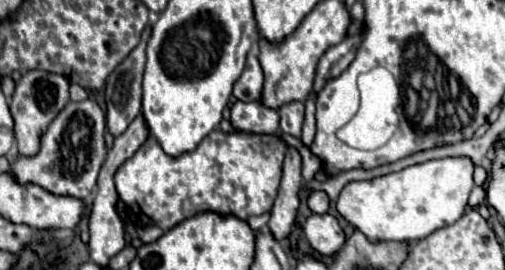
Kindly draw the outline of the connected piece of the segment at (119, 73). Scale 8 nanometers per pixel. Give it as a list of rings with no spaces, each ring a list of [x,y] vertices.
[[[151,26],[141,34],[141,42],[133,52],[109,74],[105,88],[107,102],[107,128],[113,136],[125,132],[133,118],[141,112],[141,80],[145,68],[145,46]]]

